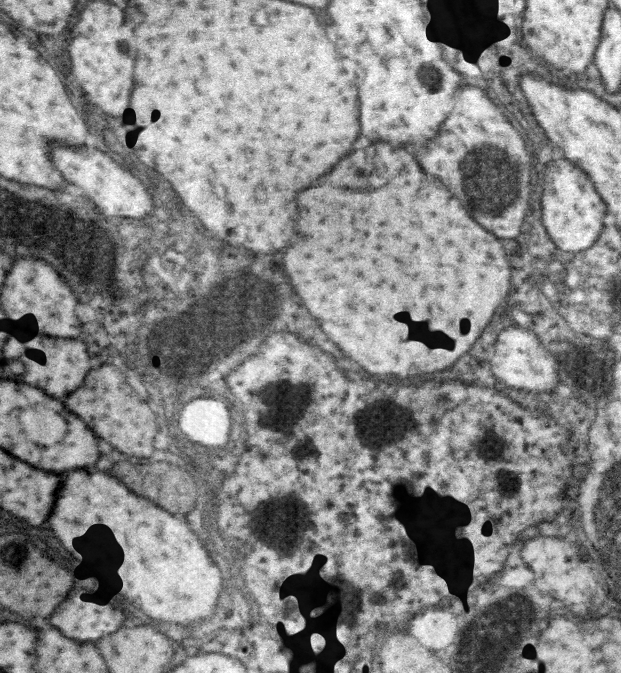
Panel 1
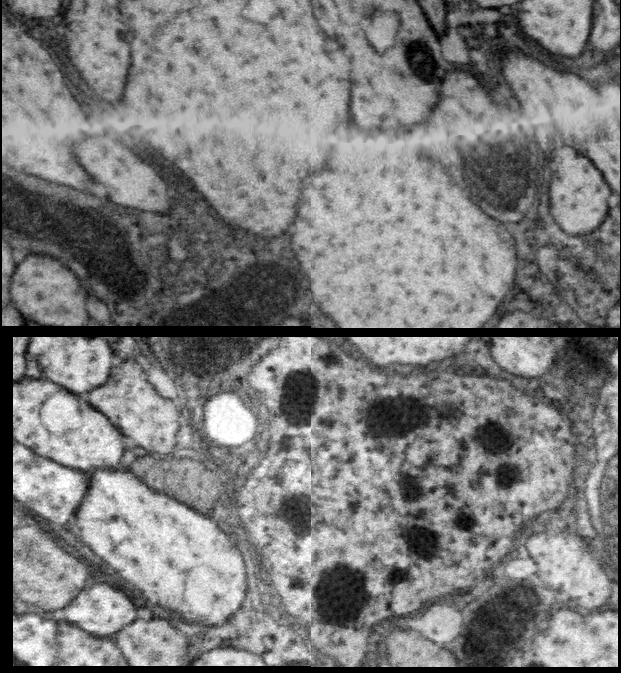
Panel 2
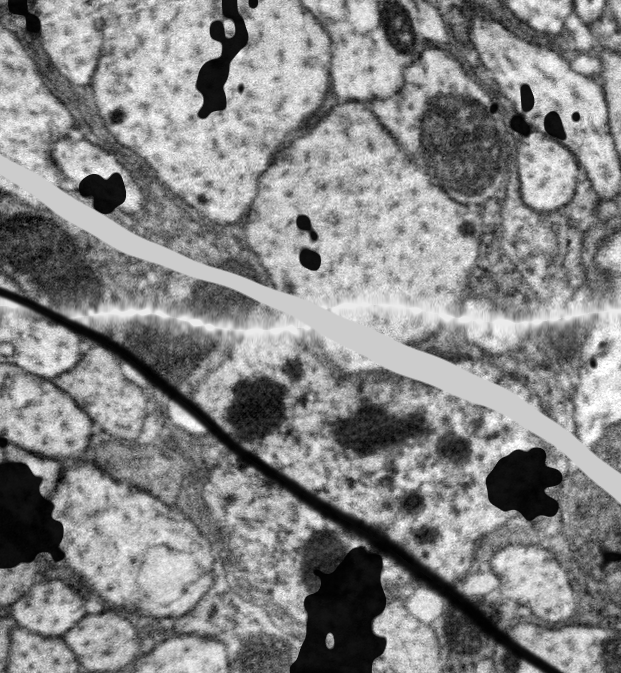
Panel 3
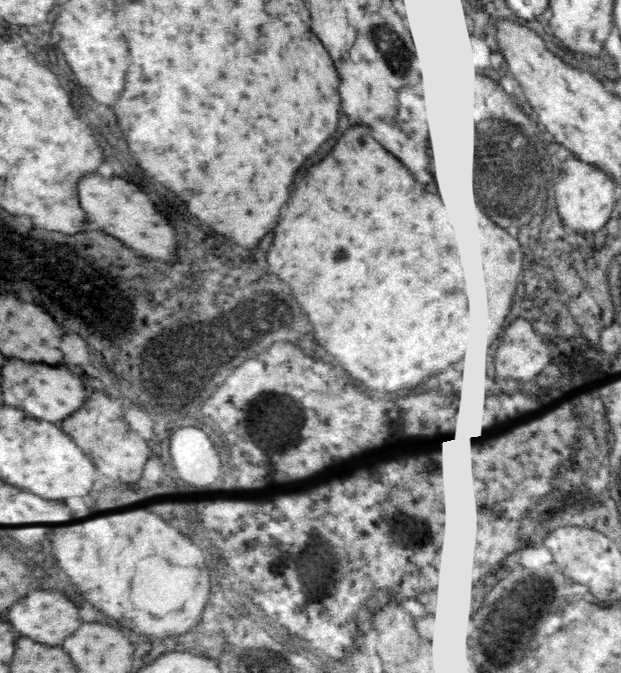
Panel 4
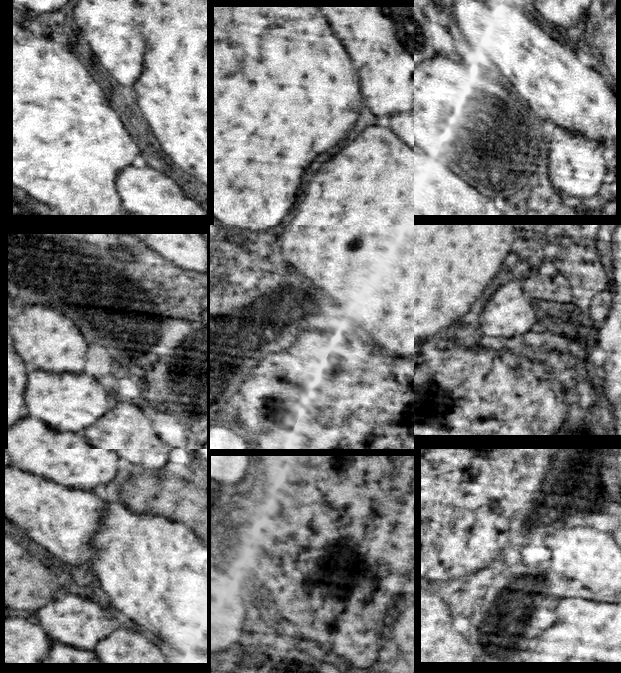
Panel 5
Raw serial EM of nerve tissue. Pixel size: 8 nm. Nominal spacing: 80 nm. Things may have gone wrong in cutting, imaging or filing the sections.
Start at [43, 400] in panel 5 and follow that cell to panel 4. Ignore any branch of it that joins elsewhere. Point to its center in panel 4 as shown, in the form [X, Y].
[50, 395]

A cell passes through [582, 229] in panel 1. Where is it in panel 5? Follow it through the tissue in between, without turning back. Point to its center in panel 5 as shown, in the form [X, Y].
[578, 165]

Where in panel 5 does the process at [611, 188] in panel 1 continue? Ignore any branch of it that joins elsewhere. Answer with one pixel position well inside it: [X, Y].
[545, 71]

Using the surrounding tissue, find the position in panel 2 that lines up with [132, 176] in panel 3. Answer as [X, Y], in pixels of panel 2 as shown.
[173, 187]

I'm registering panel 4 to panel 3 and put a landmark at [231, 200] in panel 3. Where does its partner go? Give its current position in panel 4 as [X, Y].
[256, 229]

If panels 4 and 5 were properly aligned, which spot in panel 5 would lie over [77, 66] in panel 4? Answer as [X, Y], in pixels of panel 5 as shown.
[98, 56]

